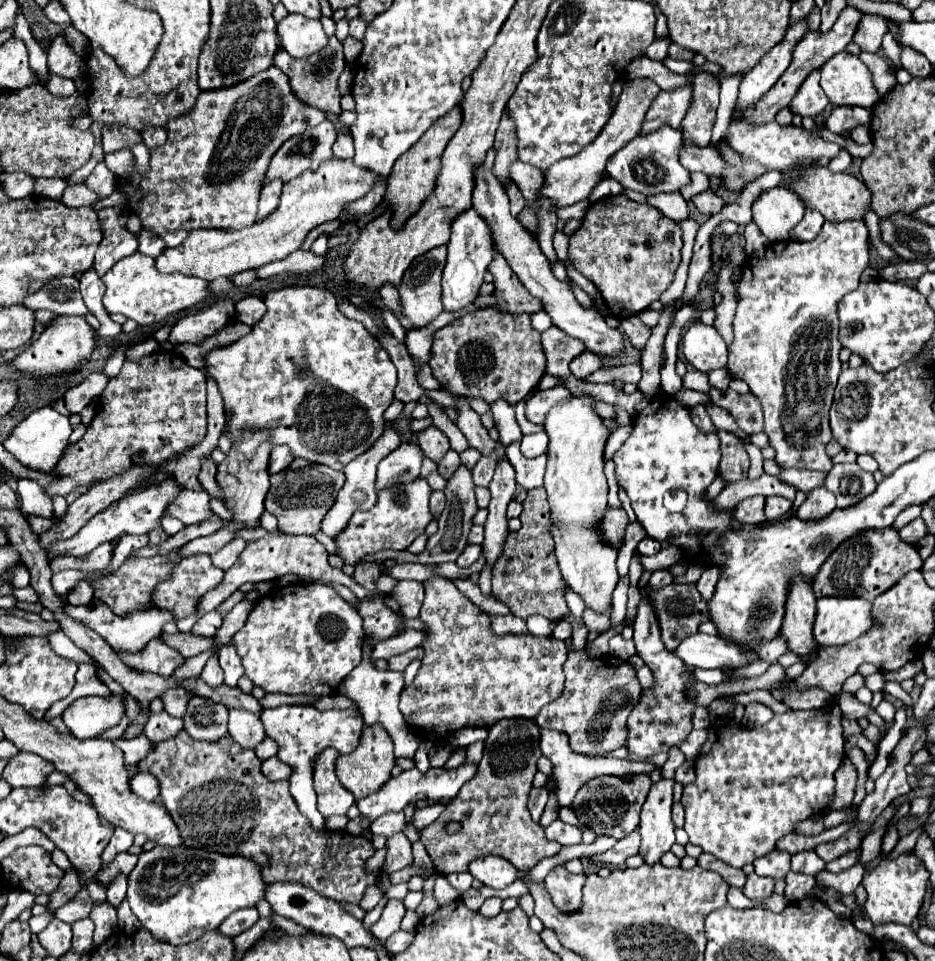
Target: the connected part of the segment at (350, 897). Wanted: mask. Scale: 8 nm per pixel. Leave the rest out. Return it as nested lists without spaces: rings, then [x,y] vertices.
[[[180,732],[170,740],[162,740],[162,744],[154,744],[152,752],[144,760],[140,760],[136,768],[138,772],[150,772],[160,782],[160,800],[178,826],[184,846],[252,858],[254,862],[264,866],[262,878],[266,884],[300,882],[306,884],[306,888],[314,888],[314,892],[322,892],[322,896],[330,896],[332,900],[358,904],[366,886],[376,884],[378,878],[378,870],[364,870],[364,860],[374,854],[370,840],[366,840],[364,836],[354,836],[350,832],[316,832],[310,826],[310,820],[306,820],[306,816],[298,812],[286,780],[266,780],[266,776],[262,776],[260,772],[260,764],[262,762],[254,754],[254,750],[238,746],[230,736],[216,742],[198,742],[192,740],[186,732]]]

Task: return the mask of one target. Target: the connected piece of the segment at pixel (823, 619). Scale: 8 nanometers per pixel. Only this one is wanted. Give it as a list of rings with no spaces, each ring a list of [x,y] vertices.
[[[824,596],[818,598],[818,610],[816,610],[816,620],[814,620],[814,640],[820,646],[840,646],[856,640],[858,636],[866,634],[870,628],[874,628],[878,620],[874,620],[872,614],[872,602],[862,600],[862,596]]]

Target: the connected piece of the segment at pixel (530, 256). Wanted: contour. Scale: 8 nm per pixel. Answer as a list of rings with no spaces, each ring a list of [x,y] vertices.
[[[484,166],[476,170],[476,186],[474,186],[472,202],[474,202],[476,212],[492,224],[494,242],[496,242],[498,252],[502,252],[502,256],[508,260],[508,266],[520,278],[520,282],[528,288],[528,292],[542,302],[544,310],[552,318],[552,324],[558,326],[560,330],[564,330],[568,336],[582,340],[586,344],[586,348],[598,356],[608,356],[608,358],[622,356],[624,354],[624,334],[618,328],[610,328],[606,324],[604,316],[594,306],[592,308],[582,306],[574,298],[570,286],[566,282],[560,282],[554,278],[554,274],[550,270],[550,262],[542,254],[536,238],[532,238],[530,232],[526,232],[522,228],[522,224],[518,224],[518,220],[510,214],[510,200],[506,196],[506,190],[502,188],[502,184],[498,180],[494,180],[494,174],[490,170],[486,170]]]

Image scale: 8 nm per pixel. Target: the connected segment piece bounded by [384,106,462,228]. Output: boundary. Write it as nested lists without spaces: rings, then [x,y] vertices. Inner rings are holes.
[[[454,106],[446,116],[442,116],[442,120],[438,120],[438,124],[434,124],[434,128],[430,128],[430,132],[426,132],[426,136],[422,136],[422,140],[418,140],[418,144],[414,144],[394,162],[394,168],[388,180],[388,190],[384,196],[384,204],[394,210],[394,216],[392,216],[394,228],[404,224],[404,220],[412,216],[420,208],[420,204],[426,200],[426,196],[432,192],[436,172],[440,168],[440,156],[446,144],[450,142],[450,138],[460,128],[460,122],[462,122],[462,110],[460,106]]]

